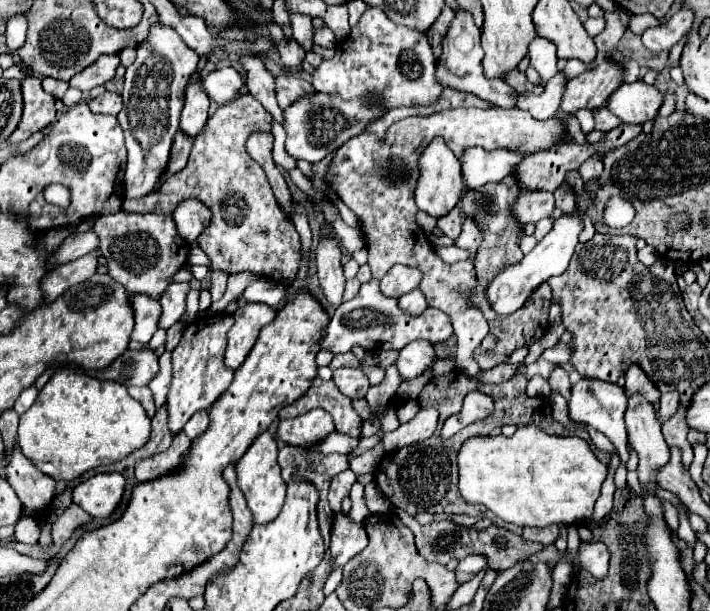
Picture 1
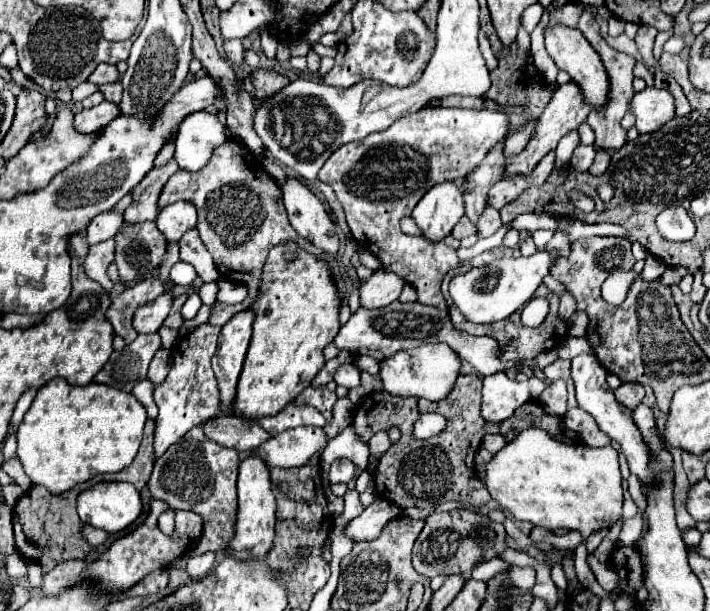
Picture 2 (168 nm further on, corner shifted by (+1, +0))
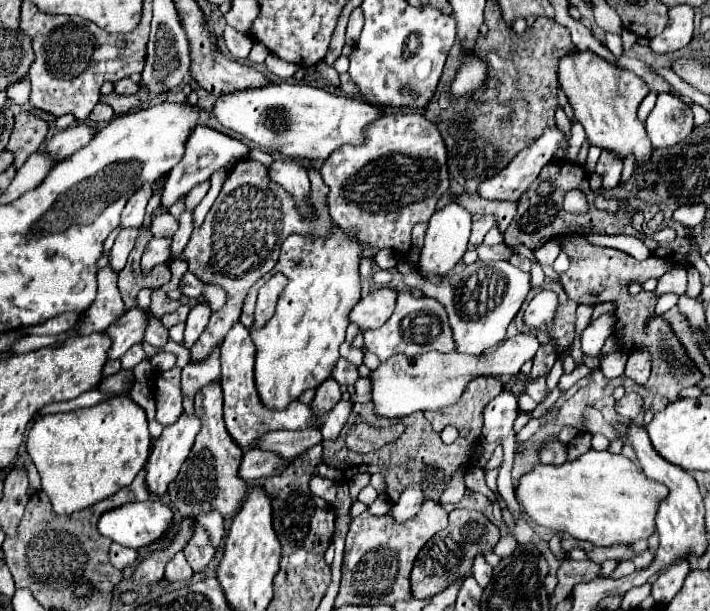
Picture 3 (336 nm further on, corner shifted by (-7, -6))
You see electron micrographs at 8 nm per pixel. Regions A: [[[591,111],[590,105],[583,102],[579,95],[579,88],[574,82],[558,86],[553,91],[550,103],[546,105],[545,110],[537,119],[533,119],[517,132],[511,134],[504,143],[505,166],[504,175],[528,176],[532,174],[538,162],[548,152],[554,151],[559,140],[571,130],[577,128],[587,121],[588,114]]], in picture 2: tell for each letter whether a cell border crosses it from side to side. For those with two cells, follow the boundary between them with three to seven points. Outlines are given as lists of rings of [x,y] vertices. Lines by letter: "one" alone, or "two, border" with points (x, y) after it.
A: two, border (537, 119), (529, 140), (514, 155), (505, 159)

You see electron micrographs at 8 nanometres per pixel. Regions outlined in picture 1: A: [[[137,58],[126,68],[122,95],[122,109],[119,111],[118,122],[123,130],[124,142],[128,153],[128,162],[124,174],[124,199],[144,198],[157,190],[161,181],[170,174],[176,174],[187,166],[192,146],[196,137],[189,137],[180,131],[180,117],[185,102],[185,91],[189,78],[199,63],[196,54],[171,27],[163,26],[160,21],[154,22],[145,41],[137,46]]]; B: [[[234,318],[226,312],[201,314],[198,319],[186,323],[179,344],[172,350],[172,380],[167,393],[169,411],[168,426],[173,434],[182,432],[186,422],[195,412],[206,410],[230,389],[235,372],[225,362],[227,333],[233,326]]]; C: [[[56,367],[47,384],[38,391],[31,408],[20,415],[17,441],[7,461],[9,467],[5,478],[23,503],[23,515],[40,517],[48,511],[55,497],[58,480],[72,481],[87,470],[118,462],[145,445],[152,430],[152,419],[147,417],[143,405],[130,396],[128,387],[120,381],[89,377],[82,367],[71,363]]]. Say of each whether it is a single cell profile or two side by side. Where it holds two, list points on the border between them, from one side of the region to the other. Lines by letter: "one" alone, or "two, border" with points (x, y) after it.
A: two, border (180, 131), (173, 138), (169, 163), (162, 180)
B: one
C: two, border (17, 439), (21, 451), (56, 481)

